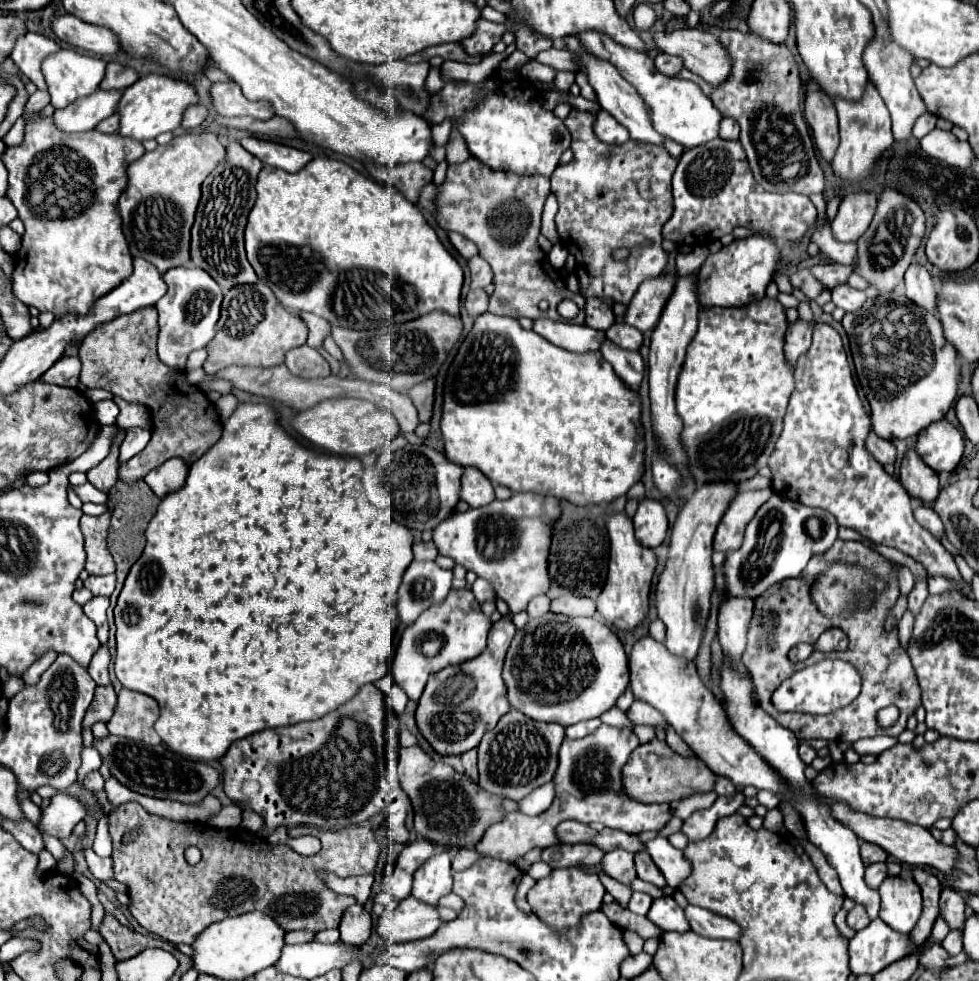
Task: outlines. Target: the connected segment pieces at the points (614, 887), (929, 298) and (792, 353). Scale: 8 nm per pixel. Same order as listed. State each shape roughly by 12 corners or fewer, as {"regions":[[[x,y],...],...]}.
{"regions":[[[599,869],[599,879],[617,903],[627,907],[631,889],[607,877]],[[915,261],[905,273],[909,301],[935,313],[937,287]],[[813,321],[789,325],[785,355],[791,363],[809,349]]]}

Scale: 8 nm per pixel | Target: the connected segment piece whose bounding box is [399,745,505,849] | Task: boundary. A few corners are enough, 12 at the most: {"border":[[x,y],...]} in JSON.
{"border":[[399,749],[417,835],[475,847],[503,819],[501,797]]}

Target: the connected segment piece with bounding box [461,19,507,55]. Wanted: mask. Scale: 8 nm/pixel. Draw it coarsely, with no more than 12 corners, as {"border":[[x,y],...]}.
{"border":[[477,21],[461,45],[469,55],[487,55],[505,33],[503,23]]}

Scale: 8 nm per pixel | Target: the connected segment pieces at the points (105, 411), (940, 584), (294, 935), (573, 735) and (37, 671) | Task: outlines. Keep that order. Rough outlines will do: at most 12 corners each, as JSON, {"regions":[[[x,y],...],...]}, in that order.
{"regions":[[[113,401],[95,403],[101,425],[113,425],[119,407]],[[929,577],[929,591],[943,593],[955,589],[945,577]],[[285,933],[285,943],[309,943],[315,933]],[[581,721],[569,725],[565,735],[569,739],[589,735],[597,721]],[[47,651],[23,675],[25,685],[35,685],[39,677],[57,659],[55,651]]]}

